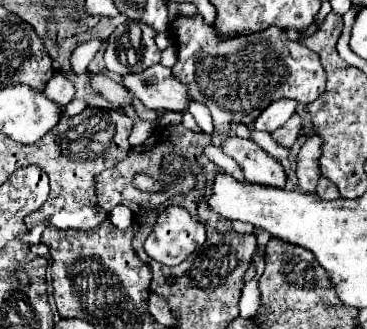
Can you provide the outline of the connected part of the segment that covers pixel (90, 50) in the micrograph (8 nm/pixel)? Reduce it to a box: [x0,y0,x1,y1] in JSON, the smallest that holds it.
[71,39,102,74]

